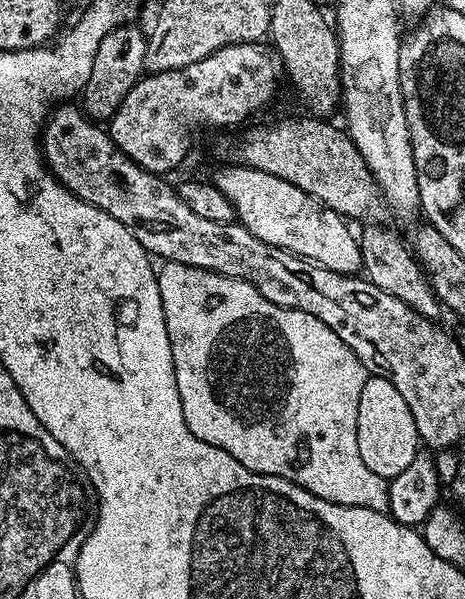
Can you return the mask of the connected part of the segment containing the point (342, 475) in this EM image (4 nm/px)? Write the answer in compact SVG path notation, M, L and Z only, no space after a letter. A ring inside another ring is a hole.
M164 262L159 267L159 275L166 278L170 272L171 280L178 286L161 285L160 295L162 296L162 312L166 316L166 332L170 336L170 352L174 356L174 370L178 380L178 392L182 400L182 412L186 416L186 424L198 440L206 440L206 444L214 444L214 448L222 448L222 452L230 452L238 464L250 468L255 474L273 474L279 478L285 478L287 482L293 482L304 490L309 490L314 496L318 496L327 502L342 504L343 506L365 506L371 510L387 511L388 508L388 483L389 479L370 472L362 462L358 452L358 436L356 435L356 397L357 391L366 379L366 367L354 356L349 348L335 332L322 320L310 316L301 310L286 310L283 306L276 306L266 296L262 296L253 288L250 283L243 282L237 278L231 278L225 274L216 274L213 270L203 270L190 264L178 264L177 262ZM236 317L236 330L228 334L228 350L236 354L236 370L224 370L220 378L212 378L208 370L214 370L218 366L218 336L220 329L228 326L228 321Z

